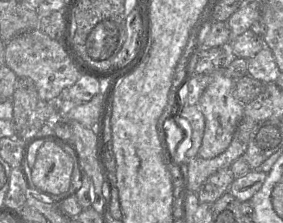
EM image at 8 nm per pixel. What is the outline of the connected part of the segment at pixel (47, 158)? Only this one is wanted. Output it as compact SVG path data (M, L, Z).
M51 140L38 149L34 166L31 170L35 190L42 197L54 202L68 197L72 182L73 162L69 154Z

